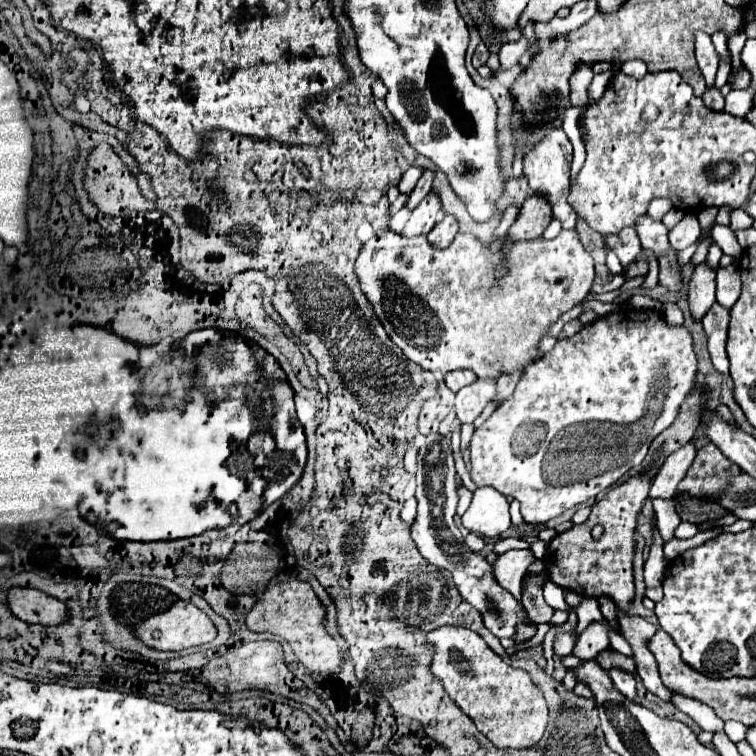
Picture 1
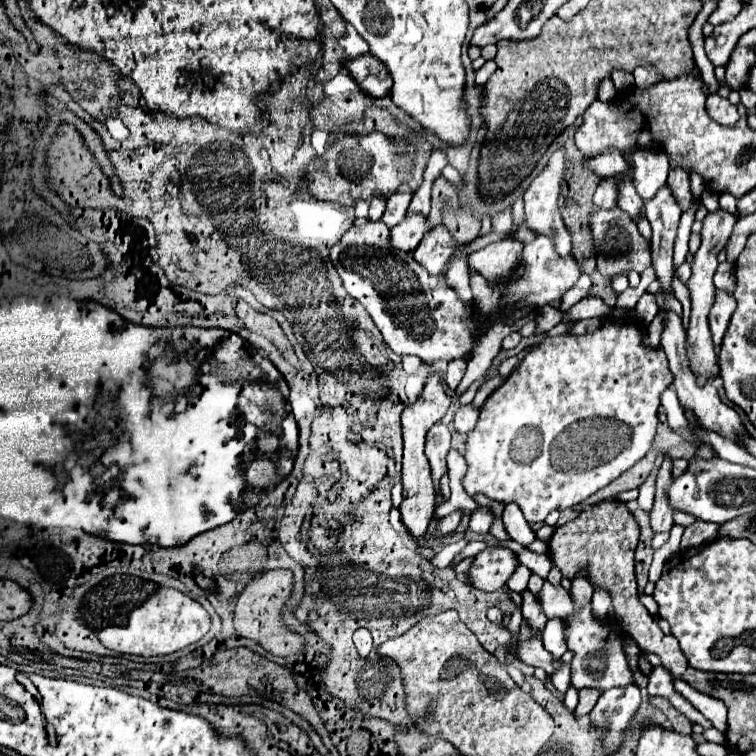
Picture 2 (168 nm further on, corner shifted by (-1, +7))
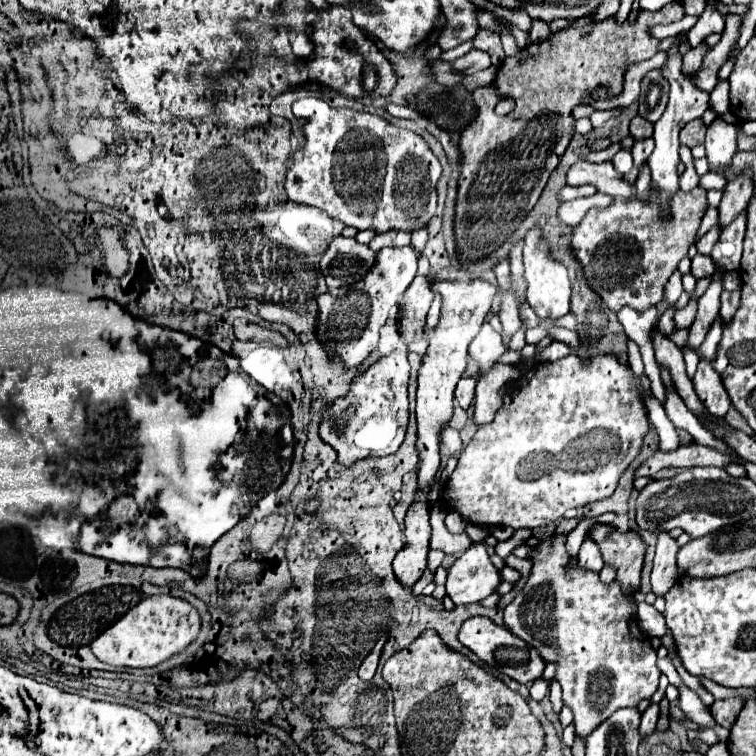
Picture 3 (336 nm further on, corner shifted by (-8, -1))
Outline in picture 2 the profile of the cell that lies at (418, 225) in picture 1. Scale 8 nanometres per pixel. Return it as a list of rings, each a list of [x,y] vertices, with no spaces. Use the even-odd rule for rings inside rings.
[[[411,213],[391,229],[391,243],[403,251],[413,251],[427,231],[427,217],[423,213]]]

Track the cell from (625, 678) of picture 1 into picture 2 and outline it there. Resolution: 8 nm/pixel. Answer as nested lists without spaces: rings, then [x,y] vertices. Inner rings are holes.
[[[629,683],[625,687],[613,687],[599,697],[597,705],[591,711],[591,721],[611,729],[611,733],[603,737],[603,745],[609,751],[619,749],[621,731],[633,719],[639,703],[641,703],[641,689],[635,683]]]

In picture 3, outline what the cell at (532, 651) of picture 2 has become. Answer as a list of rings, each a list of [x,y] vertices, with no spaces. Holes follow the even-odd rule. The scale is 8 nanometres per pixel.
[[[476,615],[476,617],[466,619],[460,627],[458,641],[466,649],[470,649],[478,659],[482,659],[488,667],[496,669],[498,673],[504,673],[506,677],[510,677],[518,683],[530,683],[542,675],[544,663],[542,663],[542,659],[538,659],[538,653],[532,647],[526,647],[526,643],[522,643],[522,639],[518,639],[516,635],[510,635],[502,625],[496,625],[488,617]]]

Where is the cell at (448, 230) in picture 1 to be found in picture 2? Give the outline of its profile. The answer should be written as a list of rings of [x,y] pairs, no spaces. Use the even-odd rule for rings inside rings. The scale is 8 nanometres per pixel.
[[[437,225],[421,239],[419,247],[413,251],[413,257],[423,263],[429,275],[437,275],[445,267],[453,251],[453,231],[445,225]]]

